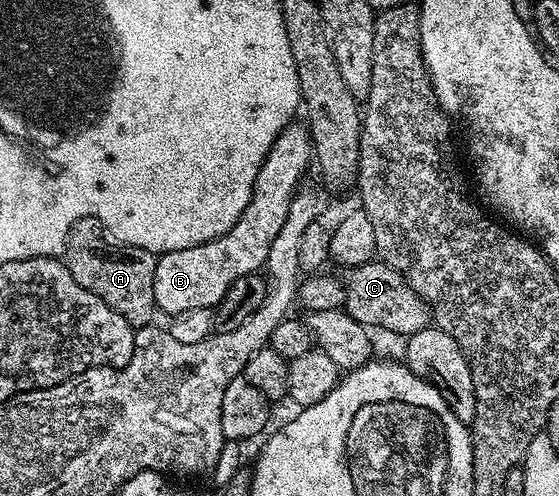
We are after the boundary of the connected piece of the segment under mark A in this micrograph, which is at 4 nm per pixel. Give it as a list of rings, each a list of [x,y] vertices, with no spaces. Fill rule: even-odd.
[[[73,230],[68,234],[68,242],[64,245],[62,257],[64,265],[70,270],[74,282],[90,294],[102,298],[110,310],[122,314],[133,329],[149,327],[153,323],[152,315],[158,309],[154,302],[154,270],[157,253],[147,252],[138,246],[130,246],[126,242],[118,242],[114,234],[103,230],[97,232],[79,232]]]

